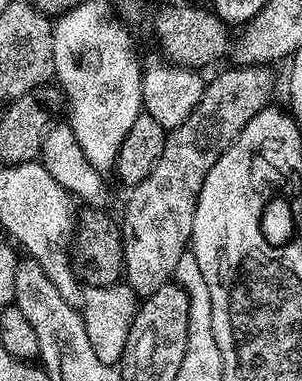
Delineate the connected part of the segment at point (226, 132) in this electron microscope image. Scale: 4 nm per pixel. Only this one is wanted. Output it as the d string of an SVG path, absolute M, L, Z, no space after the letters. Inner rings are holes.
M231 66L228 72L215 76L204 87L201 102L181 122L181 126L170 129L167 141L161 150L161 158L153 166L153 170L141 182L137 182L128 192L127 209L121 216L123 234L123 275L127 285L134 290L136 297L142 298L153 294L162 284L174 277L177 262L181 262L181 254L188 251L193 234L193 214L197 210L197 198L201 194L201 186L213 170L217 158L245 130L245 126L254 116L260 115L263 108L271 100L275 92L275 76L267 66Z

